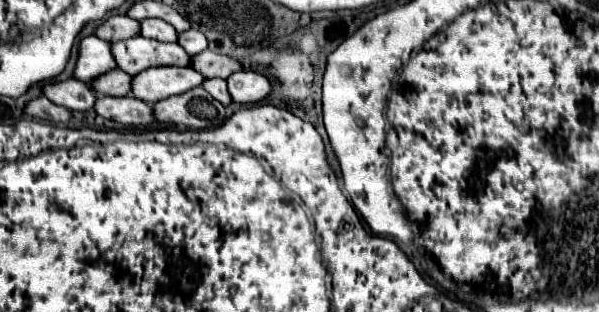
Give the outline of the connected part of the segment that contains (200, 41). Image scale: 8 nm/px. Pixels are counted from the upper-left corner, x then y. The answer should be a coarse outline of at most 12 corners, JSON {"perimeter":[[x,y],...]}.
{"perimeter":[[199,30],[179,34],[179,44],[191,56],[209,46]]}

